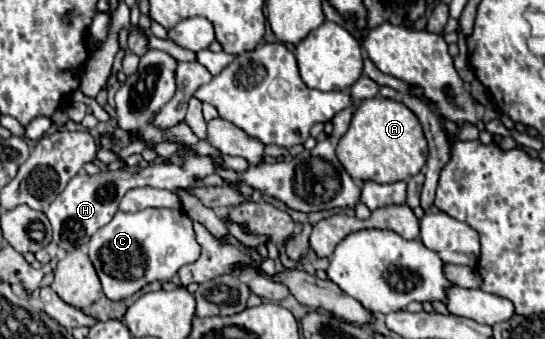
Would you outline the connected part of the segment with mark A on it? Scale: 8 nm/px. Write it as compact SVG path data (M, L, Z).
M369 98L353 112L351 126L337 144L337 158L353 180L377 180L379 184L387 184L407 180L421 172L427 162L427 140L417 116L405 104L389 98Z

